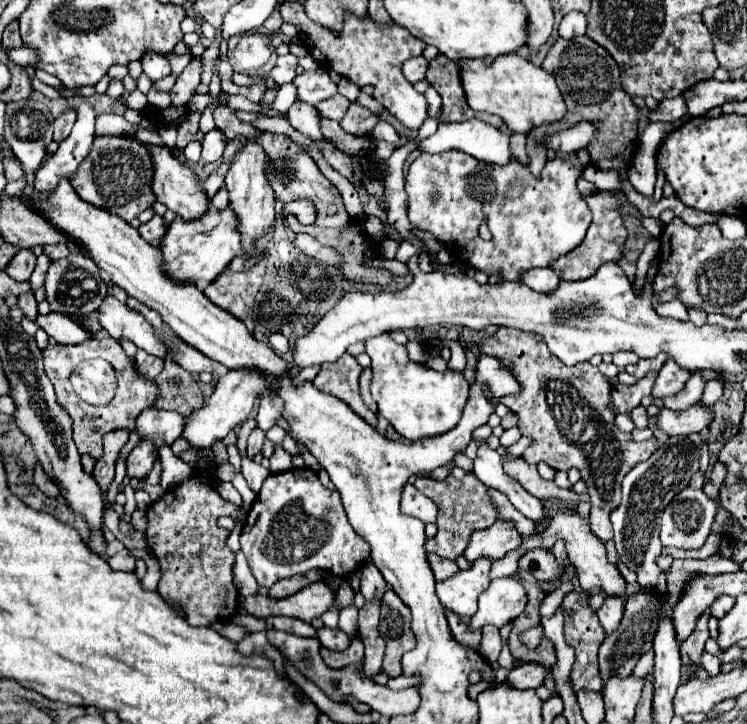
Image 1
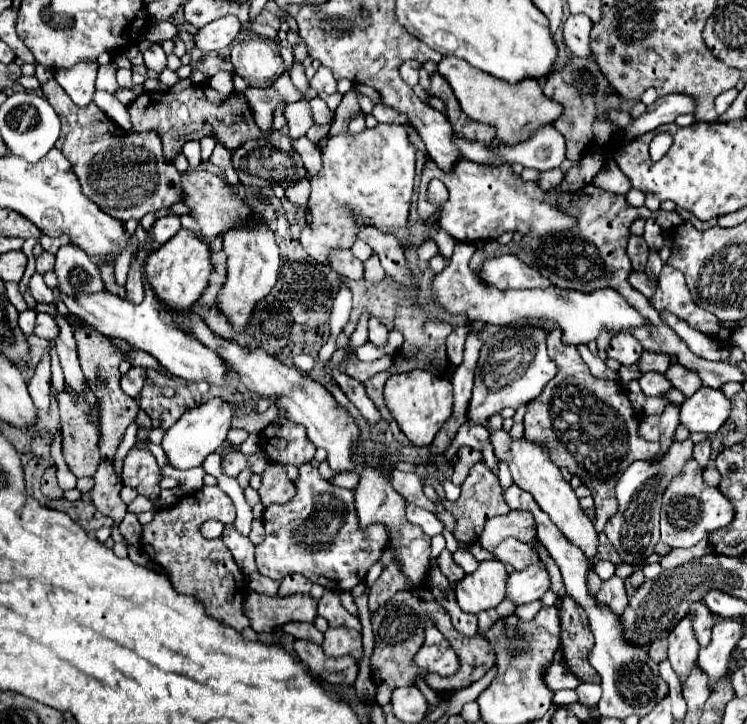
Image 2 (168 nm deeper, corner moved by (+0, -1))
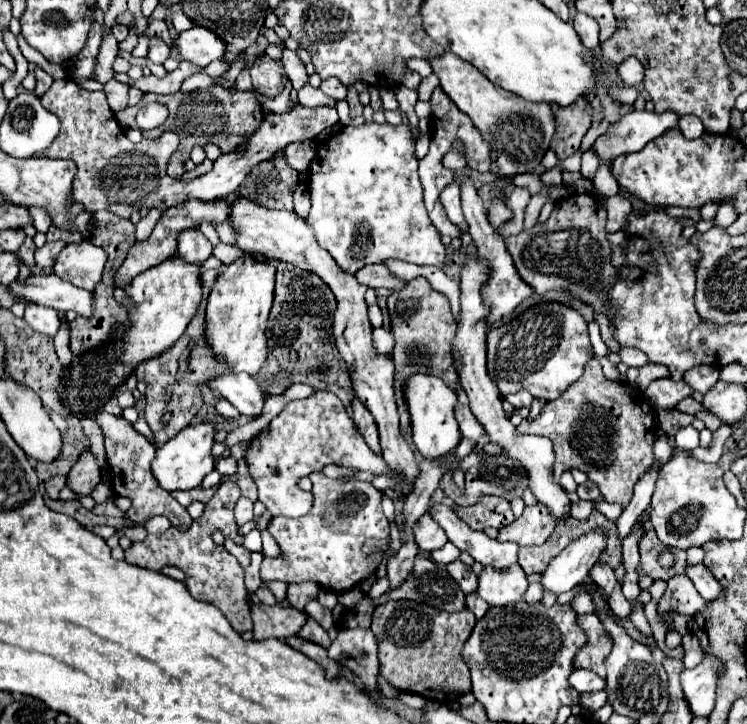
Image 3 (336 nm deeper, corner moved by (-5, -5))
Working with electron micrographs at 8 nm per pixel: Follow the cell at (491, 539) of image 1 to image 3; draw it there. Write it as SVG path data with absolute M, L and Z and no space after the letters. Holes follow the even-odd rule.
M544 504L526 506L524 514L516 518L512 524L500 528L500 542L516 542L520 546L538 546L552 534L556 528L556 518L552 518L550 510Z

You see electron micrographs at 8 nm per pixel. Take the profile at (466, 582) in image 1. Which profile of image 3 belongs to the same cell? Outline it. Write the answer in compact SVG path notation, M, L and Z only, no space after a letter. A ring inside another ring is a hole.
M484 566L476 594L490 606L506 606L510 602L522 600L526 588L526 574L520 566L510 566L508 570L494 570L492 566Z

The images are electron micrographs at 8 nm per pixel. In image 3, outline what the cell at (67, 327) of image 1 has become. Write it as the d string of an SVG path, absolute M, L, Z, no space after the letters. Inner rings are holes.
M36 304L26 306L24 320L26 320L36 332L46 334L46 336L54 336L54 334L58 332L58 326L60 326L58 312L56 312L56 310L44 308L44 306L36 306Z

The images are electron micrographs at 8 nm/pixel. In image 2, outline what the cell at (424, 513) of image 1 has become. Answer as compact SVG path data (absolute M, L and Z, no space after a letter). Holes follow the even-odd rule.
M407 504L407 520L409 520L411 524L421 526L423 532L429 534L429 536L435 536L435 534L439 534L439 532L443 530L443 524L441 524L429 510L423 510L423 508L419 508L419 506Z

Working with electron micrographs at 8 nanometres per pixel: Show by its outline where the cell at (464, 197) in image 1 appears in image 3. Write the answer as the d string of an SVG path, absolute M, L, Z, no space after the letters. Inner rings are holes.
M456 182L452 186L446 186L442 190L440 202L444 204L444 210L446 210L448 218L460 228L460 232L466 232L468 230L468 224L464 222L464 214L460 210L460 188L458 188Z

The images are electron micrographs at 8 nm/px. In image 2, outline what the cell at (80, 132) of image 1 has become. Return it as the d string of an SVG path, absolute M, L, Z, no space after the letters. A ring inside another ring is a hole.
M97 62L77 64L67 70L57 70L55 80L59 86L69 94L69 98L77 106L89 106L95 92L95 76L97 76Z

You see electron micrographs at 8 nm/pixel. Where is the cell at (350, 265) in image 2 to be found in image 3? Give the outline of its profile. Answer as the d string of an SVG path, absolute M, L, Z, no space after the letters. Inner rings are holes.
M366 266L356 272L356 278L370 286L370 288L390 288L390 290L402 290L406 286L406 280L394 276L386 266Z

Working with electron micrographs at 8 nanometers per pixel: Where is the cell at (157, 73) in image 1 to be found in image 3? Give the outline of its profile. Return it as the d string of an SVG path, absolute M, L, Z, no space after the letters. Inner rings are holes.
M150 38L150 48L148 48L148 58L156 64L162 64L170 56L170 46L162 42L160 38Z

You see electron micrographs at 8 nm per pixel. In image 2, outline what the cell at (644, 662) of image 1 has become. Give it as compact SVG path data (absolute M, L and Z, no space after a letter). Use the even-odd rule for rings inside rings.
M666 638L663 639L657 639L653 641L653 644L651 644L651 648L649 648L649 658L651 660L655 660L657 664L661 662L661 660L665 660L665 658L668 657L668 642Z

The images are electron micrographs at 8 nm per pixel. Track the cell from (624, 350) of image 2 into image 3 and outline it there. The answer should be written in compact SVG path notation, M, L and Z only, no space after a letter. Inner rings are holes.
M622 348L620 358L626 366L644 366L648 362L648 358L638 348Z

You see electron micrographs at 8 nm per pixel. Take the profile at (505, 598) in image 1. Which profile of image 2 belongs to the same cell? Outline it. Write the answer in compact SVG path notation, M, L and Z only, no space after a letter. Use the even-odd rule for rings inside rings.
M537 564L537 566L529 566L527 570L509 574L505 598L515 602L515 606L521 606L539 600L547 588L549 588L547 570L543 564Z

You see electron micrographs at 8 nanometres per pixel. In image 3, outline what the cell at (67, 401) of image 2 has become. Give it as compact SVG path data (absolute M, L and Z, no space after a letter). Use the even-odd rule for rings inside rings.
M84 452L80 462L76 462L68 474L68 488L76 496L88 496L100 482L100 468L92 452Z

